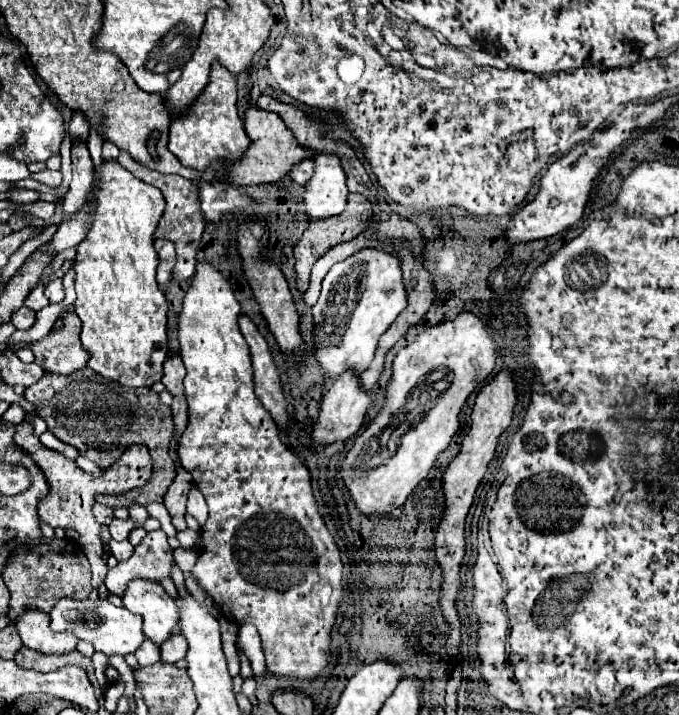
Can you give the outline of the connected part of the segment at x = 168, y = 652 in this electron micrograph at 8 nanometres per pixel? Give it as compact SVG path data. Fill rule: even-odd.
M165 642L161 646L161 660L175 664L177 660L185 658L185 652L187 652L187 644L185 642Z

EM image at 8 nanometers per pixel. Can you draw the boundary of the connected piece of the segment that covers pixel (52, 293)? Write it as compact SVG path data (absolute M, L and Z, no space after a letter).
M61 278L51 280L51 282L45 286L45 296L49 298L49 302L51 302L51 304L55 304L55 302L63 302L63 298L65 298L63 280L61 280Z

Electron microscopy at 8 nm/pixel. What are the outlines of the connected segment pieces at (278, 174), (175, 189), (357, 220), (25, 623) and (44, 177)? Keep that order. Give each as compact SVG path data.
M251 106L245 112L245 130L251 138L251 148L245 152L245 158L241 158L241 164L235 164L235 168L229 168L229 180L241 186L251 184L267 184L267 182L279 182L283 180L291 168L297 162L303 162L307 158L315 158L315 152L307 146L301 146L293 132L287 128L283 118L275 112L265 112L257 106Z
M121 152L117 162L127 168L135 178L159 188L165 196L165 212L159 220L157 230L154 233L155 238L167 238L171 242L175 242L176 249L176 265L173 269L172 279L185 280L189 276L195 274L195 254L197 254L197 246L199 246L199 240L201 240L201 234L203 234L203 228L205 228L205 222L203 222L203 216L201 216L201 210L199 210L199 202L197 202L197 186L183 178L183 176L177 176L177 174L161 174L157 170L149 170L147 166L143 166L141 162L133 160L133 156L129 152Z
M349 194L349 202L347 202L347 208L345 208L343 214L309 222L309 228L303 232L299 244L295 246L297 288L299 288L301 292L305 292L307 286L309 286L309 274L311 274L313 264L315 264L331 246L335 246L335 244L339 244L339 242L345 242L345 240L353 240L355 236L359 236L359 234L369 226L367 220L363 220L363 214L365 214L365 210L369 210L369 206L371 206L371 202L369 202L363 194Z
M23 612L23 616L17 618L15 626L23 644L41 654L67 654L73 652L79 642L77 636L71 636L71 632L53 632L49 628L49 614L45 612Z
M43 170L43 172L37 172L37 174L31 174L33 180L37 182L43 182L51 188L59 188L61 186L61 172L53 172L53 170Z

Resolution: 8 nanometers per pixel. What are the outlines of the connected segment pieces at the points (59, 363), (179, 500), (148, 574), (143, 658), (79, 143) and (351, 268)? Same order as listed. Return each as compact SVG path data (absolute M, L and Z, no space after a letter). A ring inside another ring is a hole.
M67 310L63 314L63 326L51 328L51 332L37 340L37 342L15 342L9 344L13 352L19 348L29 348L35 354L35 362L51 374L71 374L79 368L83 368L89 360L89 354L85 348L81 348L79 342L81 332L81 320L75 316L73 310Z
M177 468L177 476L175 482L169 486L167 494L165 494L165 508L169 510L171 518L173 518L173 526L177 530L187 530L187 522L185 522L185 502L187 502L187 492L193 486L191 476L183 470Z
M163 530L149 532L141 544L135 548L129 560L119 562L115 568L107 572L105 586L111 594L123 598L131 580L143 578L161 582L163 578L171 576L171 568L175 566L173 550L167 544L167 536Z
M149 639L144 640L134 655L141 667L149 666L160 660L160 649Z
M75 138L71 146L71 168L73 168L73 180L69 184L67 194L63 196L63 214L71 216L81 208L81 202L85 202L85 196L91 190L93 182L93 162L87 150L85 140Z
M363 248L337 262L323 280L323 290L313 306L315 358L327 378L335 378L345 368L361 374L373 360L381 334L395 322L407 306L407 288L401 274L401 258L393 252Z

